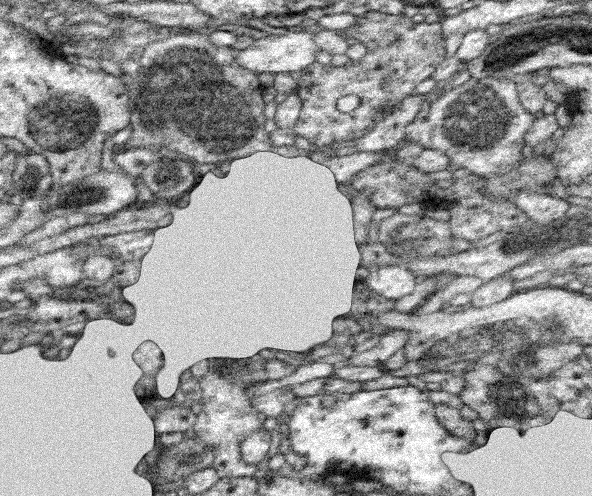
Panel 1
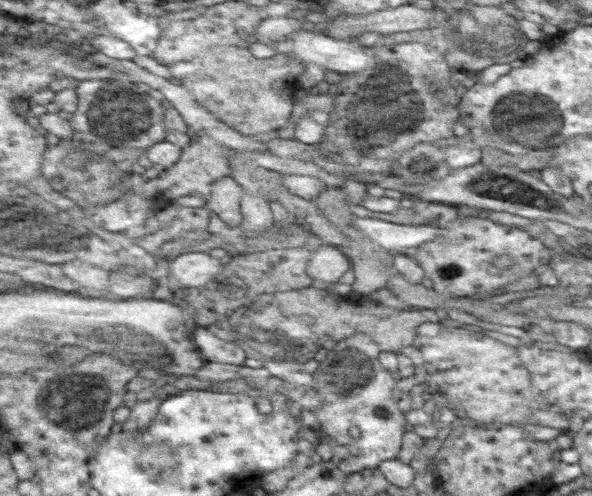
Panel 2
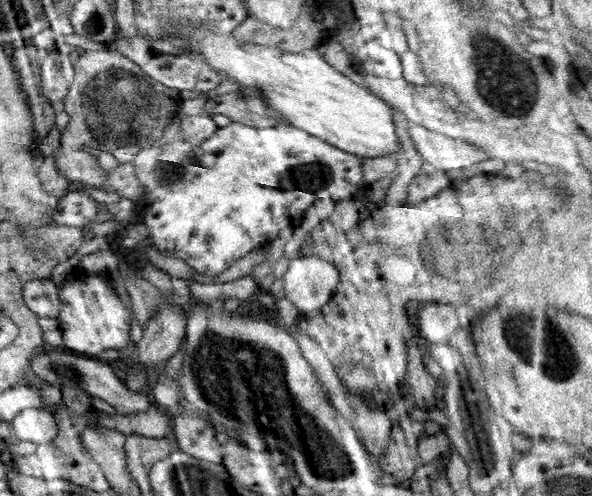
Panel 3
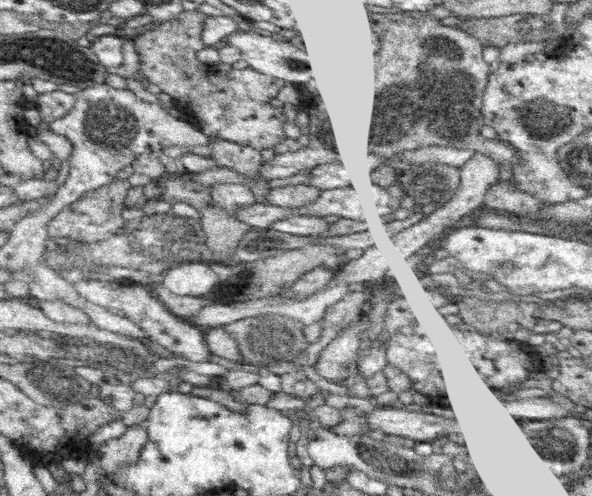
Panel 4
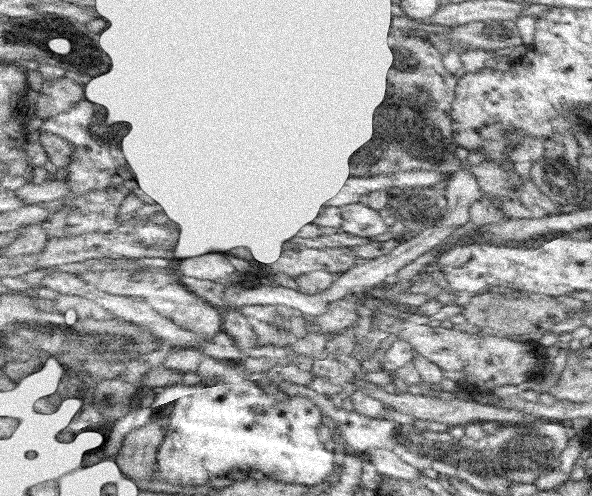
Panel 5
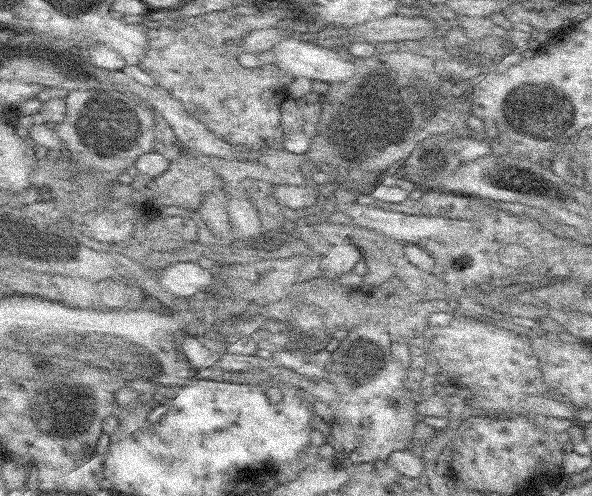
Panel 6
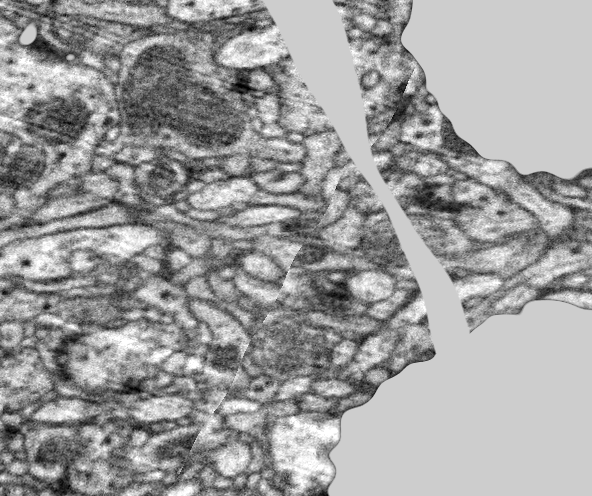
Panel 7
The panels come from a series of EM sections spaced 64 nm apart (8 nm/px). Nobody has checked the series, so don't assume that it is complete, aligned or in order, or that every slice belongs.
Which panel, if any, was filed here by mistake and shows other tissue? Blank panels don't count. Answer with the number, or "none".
3

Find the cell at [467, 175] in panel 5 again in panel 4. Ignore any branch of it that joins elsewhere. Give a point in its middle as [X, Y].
[479, 175]

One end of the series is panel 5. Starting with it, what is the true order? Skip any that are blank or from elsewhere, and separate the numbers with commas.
5, 4, 7, 1, 6, 2

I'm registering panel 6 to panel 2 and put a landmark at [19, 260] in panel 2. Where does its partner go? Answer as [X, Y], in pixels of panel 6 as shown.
[7, 270]

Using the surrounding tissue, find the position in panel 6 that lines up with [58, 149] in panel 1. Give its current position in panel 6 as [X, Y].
[543, 138]

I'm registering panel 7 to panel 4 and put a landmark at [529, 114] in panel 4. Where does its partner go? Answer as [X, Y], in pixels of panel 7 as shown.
[73, 117]

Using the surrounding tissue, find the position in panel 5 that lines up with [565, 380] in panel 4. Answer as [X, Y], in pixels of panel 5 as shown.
[561, 382]

